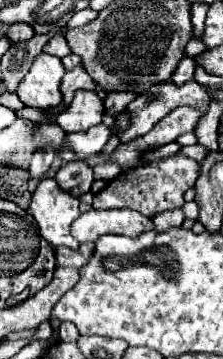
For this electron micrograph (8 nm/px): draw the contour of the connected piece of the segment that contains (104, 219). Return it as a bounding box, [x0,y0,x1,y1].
[71,209,153,243]

